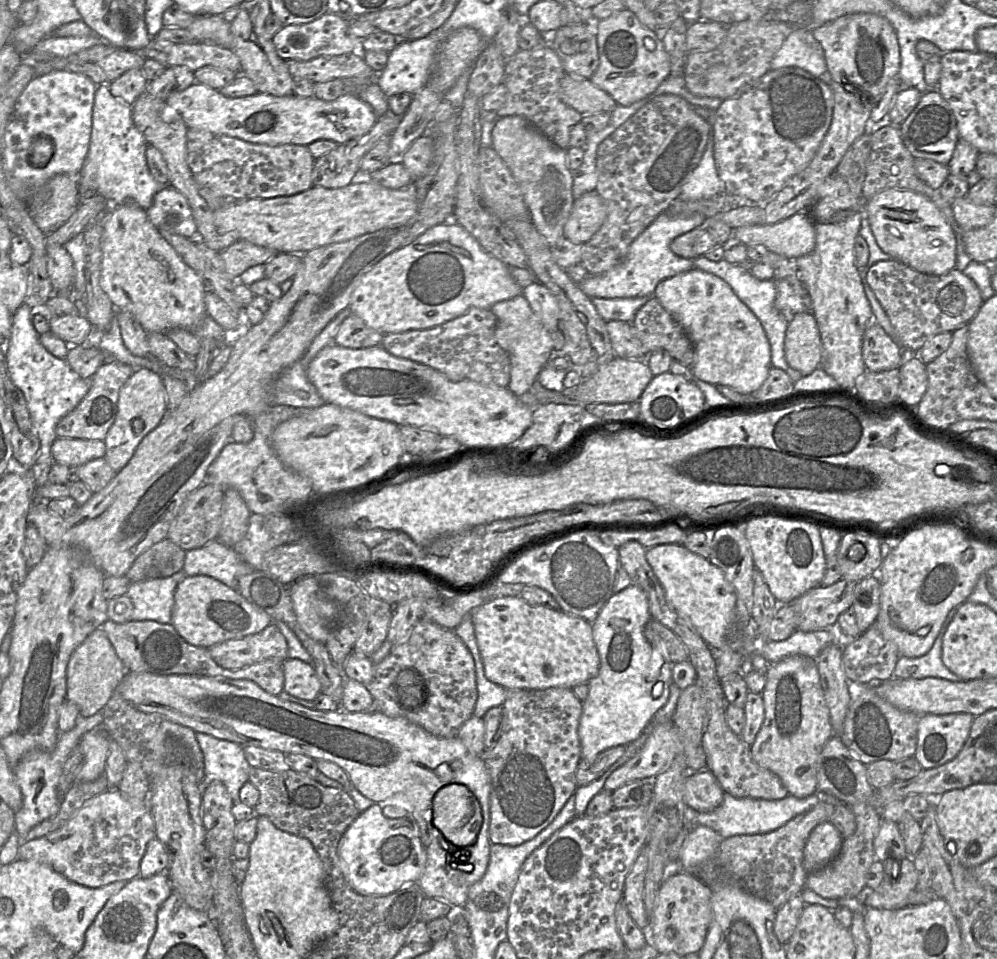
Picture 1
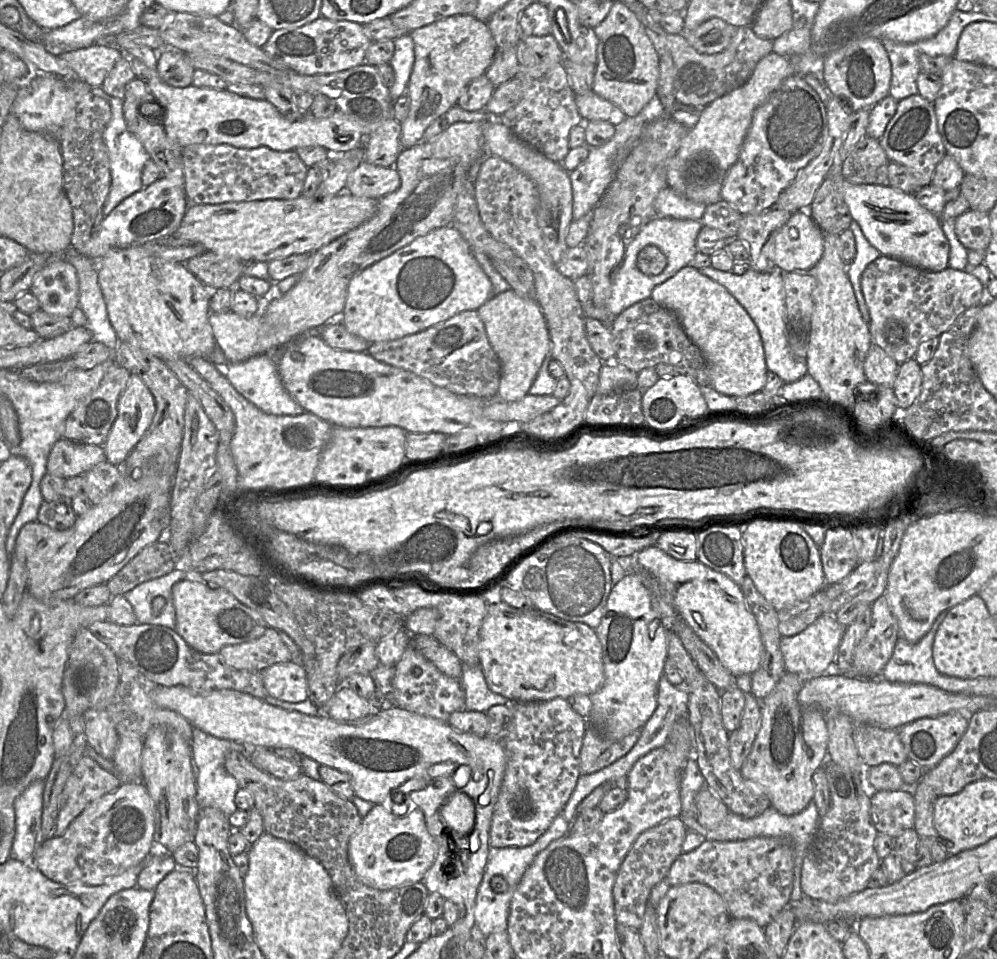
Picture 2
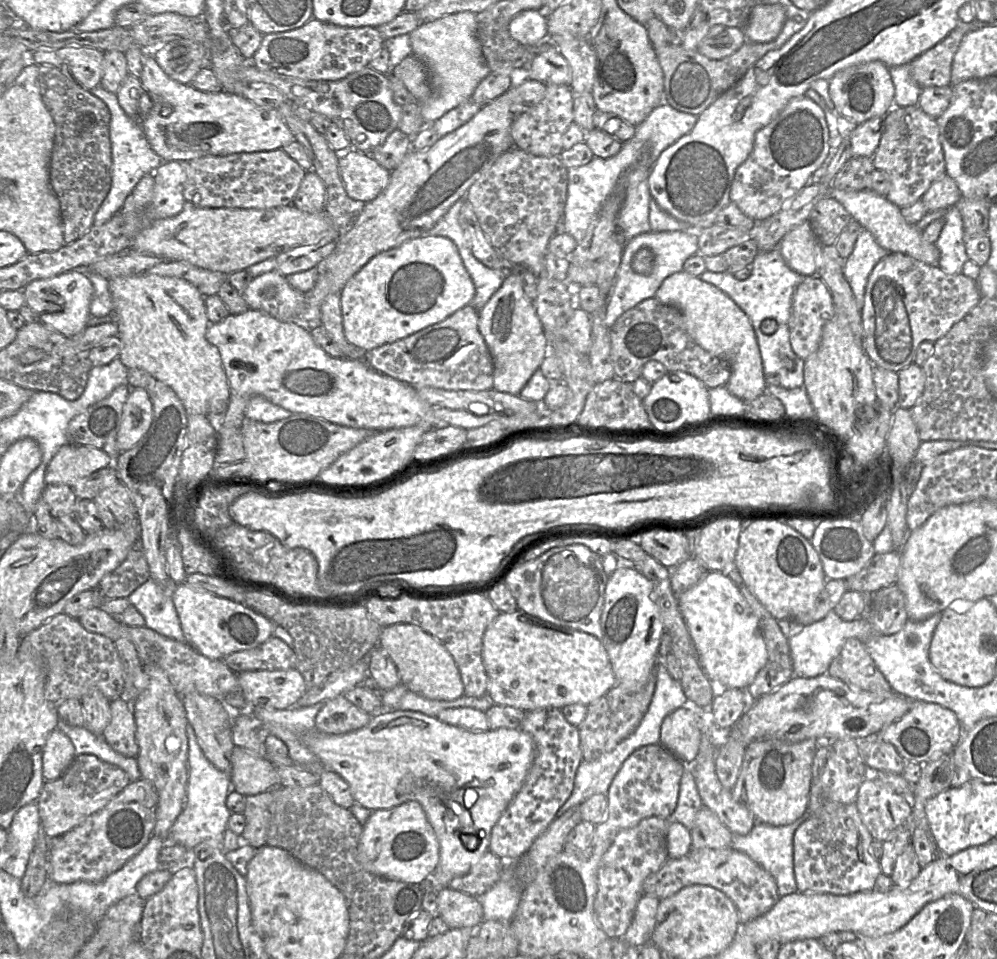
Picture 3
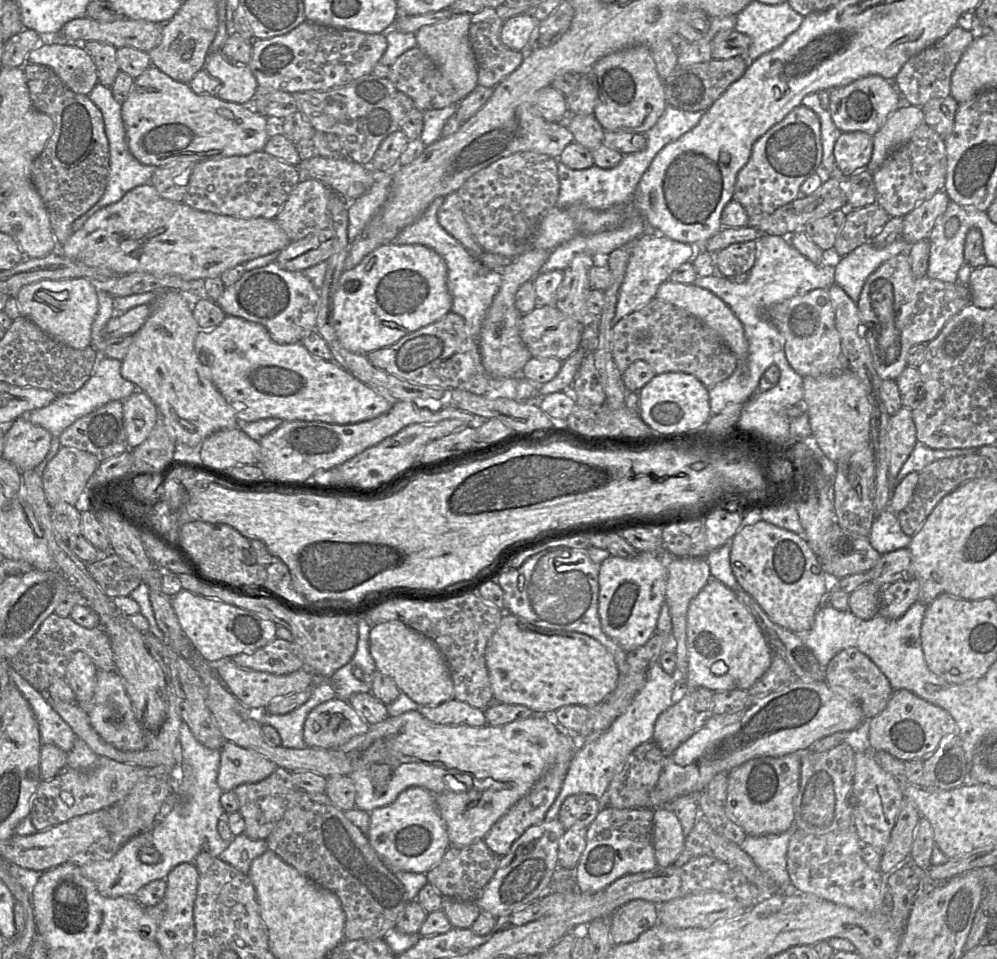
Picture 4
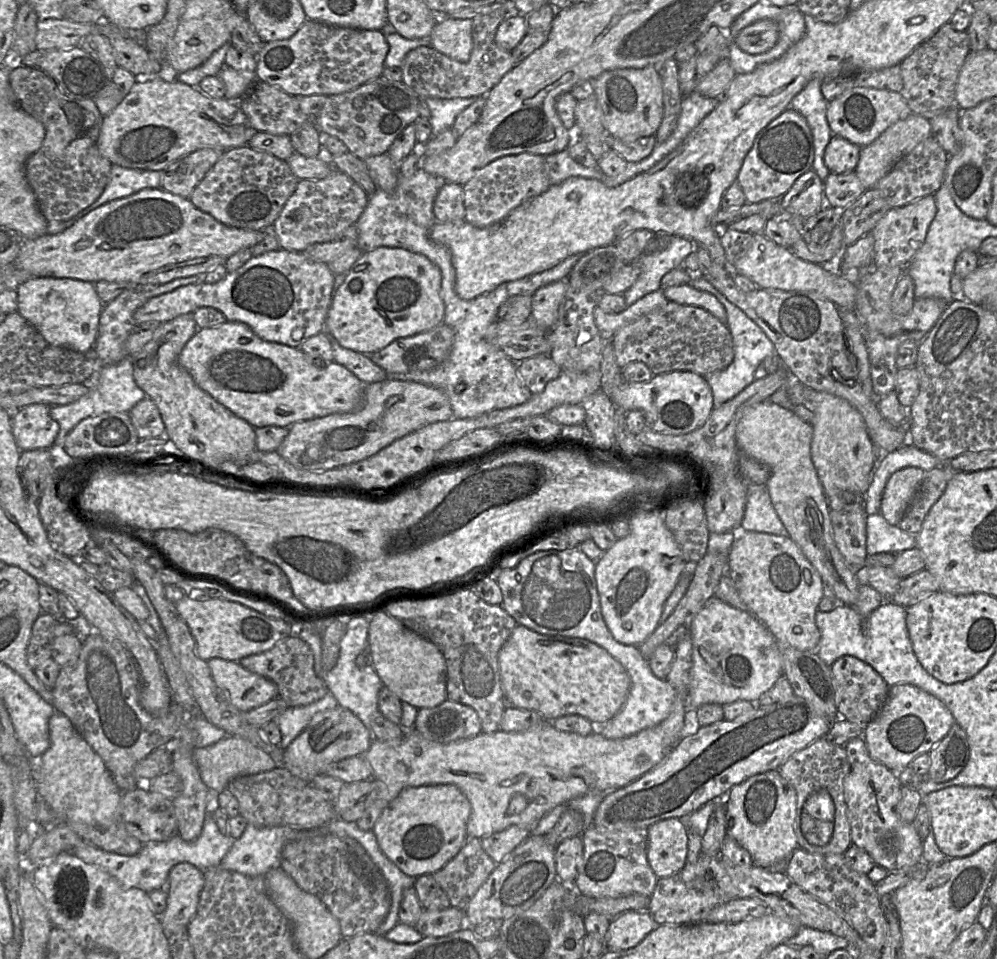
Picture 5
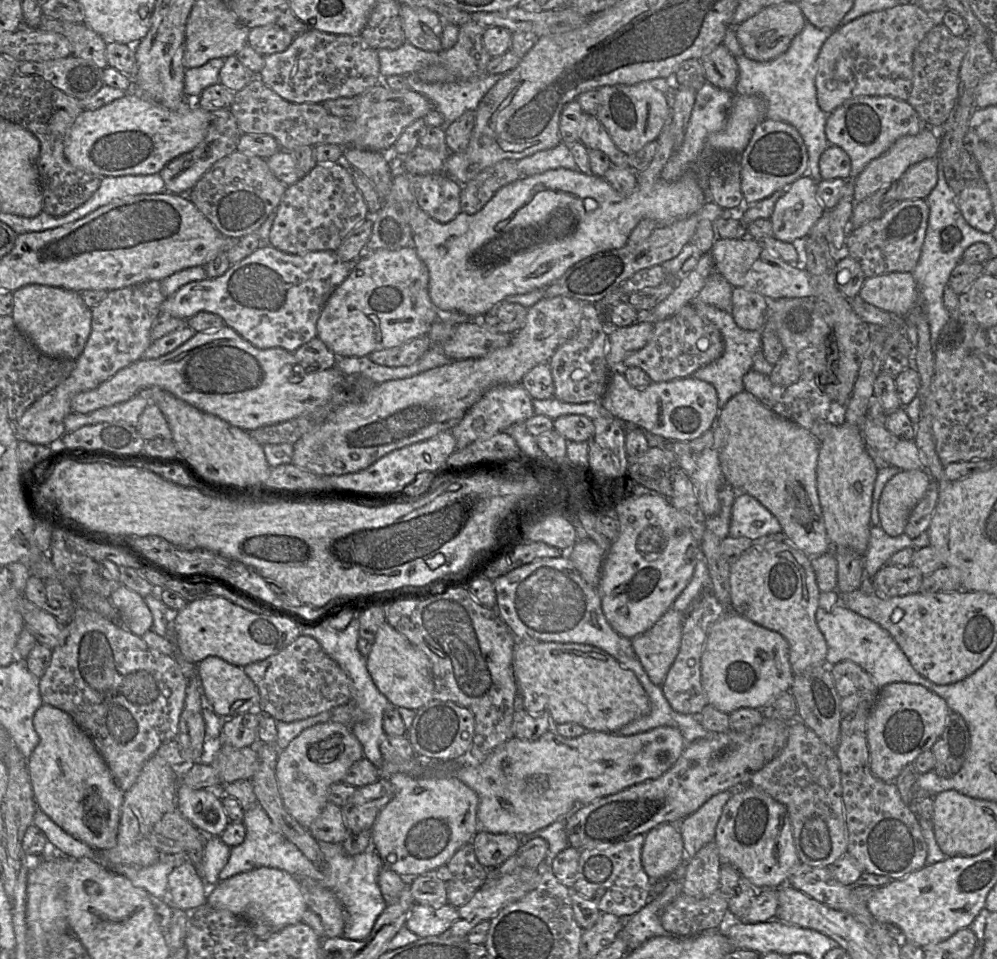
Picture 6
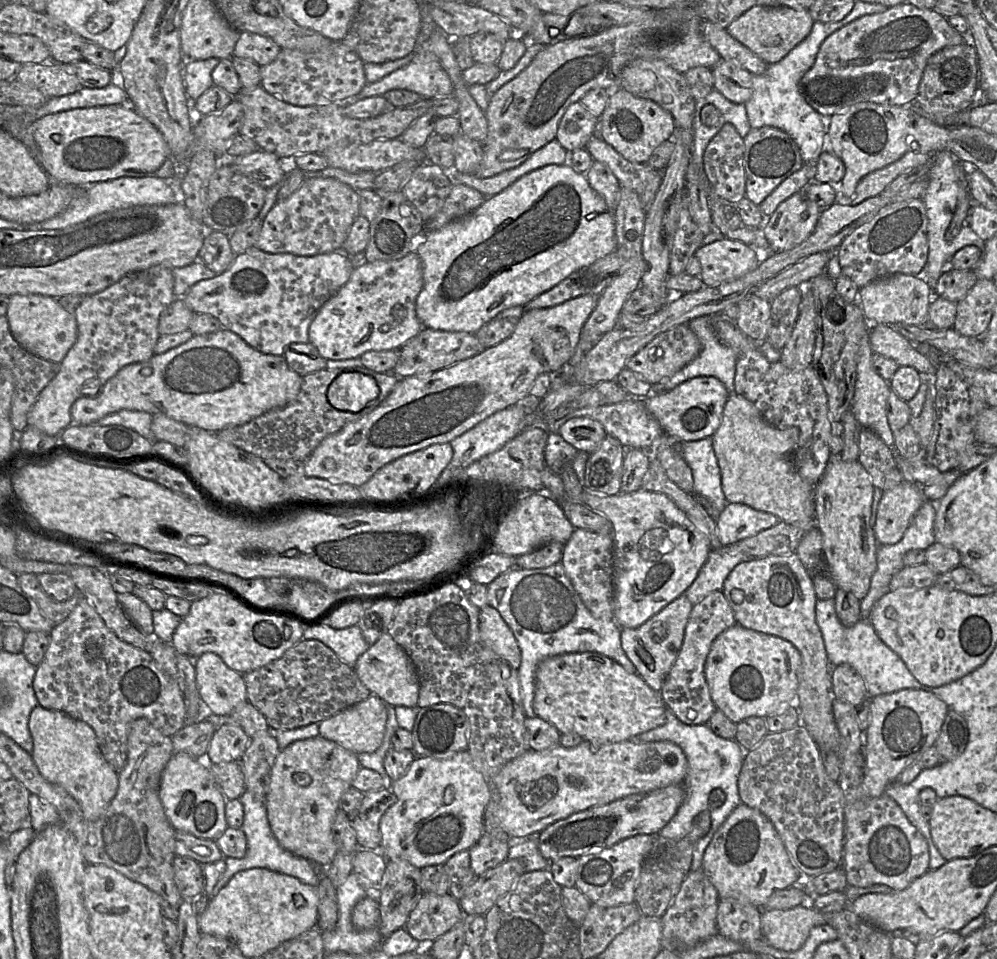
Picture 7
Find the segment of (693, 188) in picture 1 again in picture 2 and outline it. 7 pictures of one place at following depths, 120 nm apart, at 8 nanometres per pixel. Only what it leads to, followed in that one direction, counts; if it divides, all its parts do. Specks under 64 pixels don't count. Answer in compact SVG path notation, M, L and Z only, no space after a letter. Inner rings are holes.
M666 187L661 190L655 199L656 217L670 217L675 219L702 219L706 205L686 199L680 194Z

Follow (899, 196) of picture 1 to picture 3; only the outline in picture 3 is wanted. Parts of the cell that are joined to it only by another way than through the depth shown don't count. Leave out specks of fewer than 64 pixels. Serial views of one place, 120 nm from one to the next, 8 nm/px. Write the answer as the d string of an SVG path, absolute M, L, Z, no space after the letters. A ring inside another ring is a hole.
M832 187L830 197L836 199L867 231L876 242L888 253L903 253L928 265L937 265L939 250L935 243L930 243L923 238L922 231L916 224L909 224L901 214L901 208L870 189L861 191L845 191Z

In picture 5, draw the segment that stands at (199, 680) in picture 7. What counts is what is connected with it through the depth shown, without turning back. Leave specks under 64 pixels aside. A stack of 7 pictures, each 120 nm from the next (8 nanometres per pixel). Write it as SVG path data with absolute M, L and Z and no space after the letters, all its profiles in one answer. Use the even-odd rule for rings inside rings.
M212 658L207 664L216 686L240 712L247 712L279 696L275 683L245 669L239 662Z

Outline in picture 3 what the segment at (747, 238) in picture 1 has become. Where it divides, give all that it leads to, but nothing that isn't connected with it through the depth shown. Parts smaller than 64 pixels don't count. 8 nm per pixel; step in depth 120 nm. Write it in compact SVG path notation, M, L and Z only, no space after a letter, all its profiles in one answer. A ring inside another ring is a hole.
M808 220L791 229L780 241L778 248L786 265L804 276L817 275L817 240Z

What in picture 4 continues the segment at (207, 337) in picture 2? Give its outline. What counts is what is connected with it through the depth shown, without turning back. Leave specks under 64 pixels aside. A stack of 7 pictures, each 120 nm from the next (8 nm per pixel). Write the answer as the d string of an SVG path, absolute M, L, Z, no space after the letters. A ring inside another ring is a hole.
M166 290L161 292L151 305L151 314L133 334L129 351L122 361L122 376L150 397L166 424L173 428L179 444L198 447L216 431L241 428L235 410L216 388L211 380L209 367L201 362L195 350L194 342L200 328L194 319L190 299L179 291Z

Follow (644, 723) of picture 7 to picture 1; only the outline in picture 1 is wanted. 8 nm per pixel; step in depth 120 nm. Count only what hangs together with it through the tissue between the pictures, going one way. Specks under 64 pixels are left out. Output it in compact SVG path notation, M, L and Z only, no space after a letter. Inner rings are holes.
M505 596L488 601L472 611L472 623L486 678L506 690L544 690L569 688L589 683L599 671L600 657L592 625L587 620L562 610L533 606L520 596Z

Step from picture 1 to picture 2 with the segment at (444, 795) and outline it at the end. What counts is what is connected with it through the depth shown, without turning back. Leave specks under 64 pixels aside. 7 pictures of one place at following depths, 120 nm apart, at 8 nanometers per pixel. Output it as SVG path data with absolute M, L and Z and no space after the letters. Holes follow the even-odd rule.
M454 793L444 802L440 816L453 835L465 837L475 825L474 801L465 793Z

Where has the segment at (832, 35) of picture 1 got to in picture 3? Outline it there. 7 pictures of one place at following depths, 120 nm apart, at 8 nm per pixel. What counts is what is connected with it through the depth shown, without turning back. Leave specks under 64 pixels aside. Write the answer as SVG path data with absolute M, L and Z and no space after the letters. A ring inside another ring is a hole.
M881 61L848 67L836 73L828 82L830 98L843 124L858 126L871 118L884 117L893 107L895 87L889 67Z

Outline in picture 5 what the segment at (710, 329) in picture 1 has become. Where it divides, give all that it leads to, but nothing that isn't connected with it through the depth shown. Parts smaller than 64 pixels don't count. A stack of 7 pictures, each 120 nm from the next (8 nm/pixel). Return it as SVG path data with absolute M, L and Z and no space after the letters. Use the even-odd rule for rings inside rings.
M690 284L669 287L663 290L669 302L703 308L726 325L727 314L721 303L711 294L694 289Z

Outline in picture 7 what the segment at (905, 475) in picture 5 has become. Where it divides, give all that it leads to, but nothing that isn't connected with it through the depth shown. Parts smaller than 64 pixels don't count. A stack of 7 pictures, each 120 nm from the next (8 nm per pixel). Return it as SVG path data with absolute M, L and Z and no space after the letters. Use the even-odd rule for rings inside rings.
M906 480L883 492L873 527L878 545L898 543L924 501L921 486Z

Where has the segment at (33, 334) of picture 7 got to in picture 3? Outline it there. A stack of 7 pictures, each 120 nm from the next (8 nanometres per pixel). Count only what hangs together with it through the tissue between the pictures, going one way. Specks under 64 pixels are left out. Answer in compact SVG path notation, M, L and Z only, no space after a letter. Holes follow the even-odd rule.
M70 270L54 277L37 279L27 284L22 292L25 305L38 315L41 322L50 325L62 335L73 337L87 327L94 288L86 273Z

